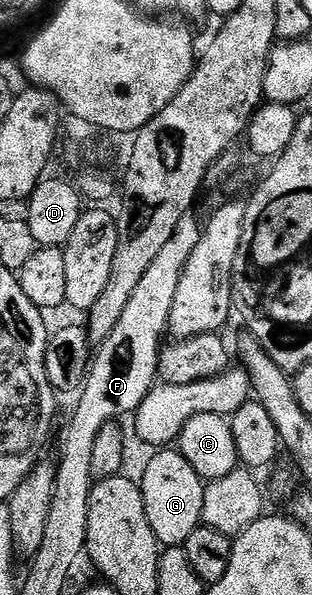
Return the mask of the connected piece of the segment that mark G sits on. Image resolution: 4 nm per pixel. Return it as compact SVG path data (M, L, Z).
M164 448L144 466L144 475L138 478L138 485L146 504L146 520L154 528L154 536L161 547L183 546L184 542L202 524L202 500L205 479L180 454L179 449Z

